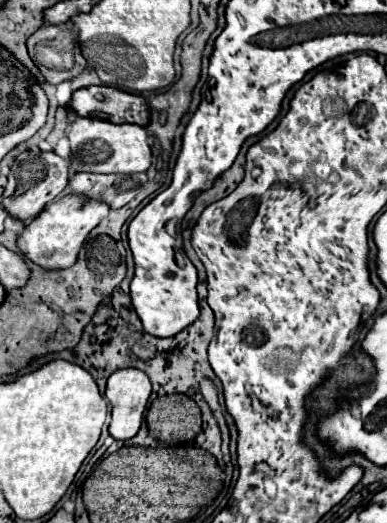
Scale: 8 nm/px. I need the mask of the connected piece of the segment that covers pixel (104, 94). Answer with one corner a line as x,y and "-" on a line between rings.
107,85
79,89
71,99
71,107
81,117
95,117
113,123
149,125
151,119
149,105
141,95
125,93

